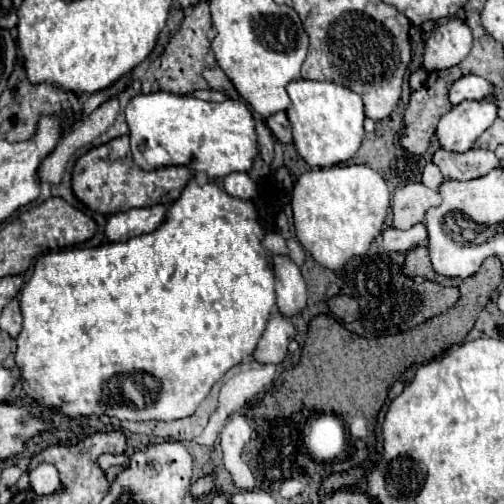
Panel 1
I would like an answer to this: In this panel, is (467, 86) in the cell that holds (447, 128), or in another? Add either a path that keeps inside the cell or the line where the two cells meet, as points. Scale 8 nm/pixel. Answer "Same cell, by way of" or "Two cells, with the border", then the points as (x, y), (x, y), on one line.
Two cells, with the border (453, 106), (459, 105), (460, 103), (462, 103), (462, 101), (483, 101), (484, 99), (492, 97)

